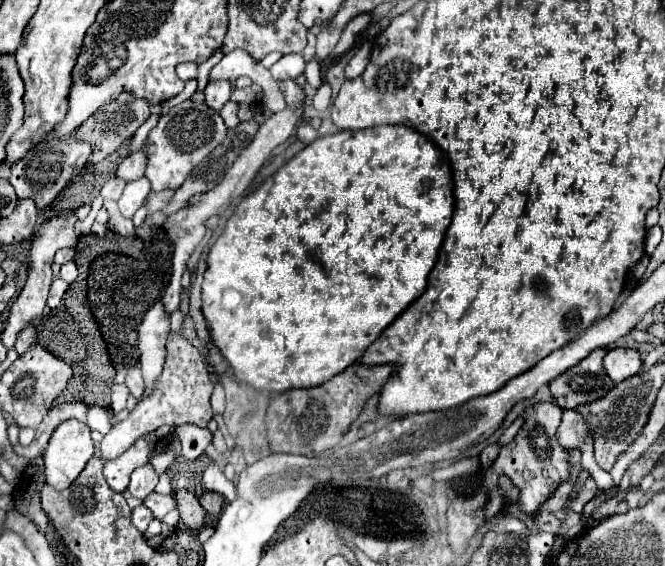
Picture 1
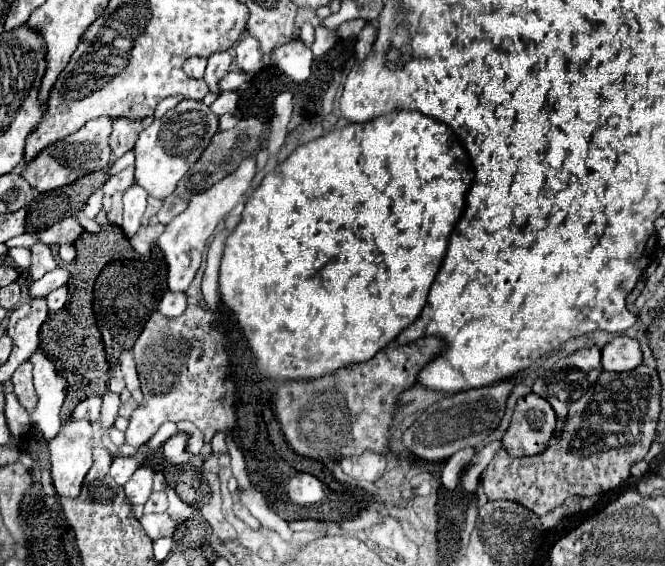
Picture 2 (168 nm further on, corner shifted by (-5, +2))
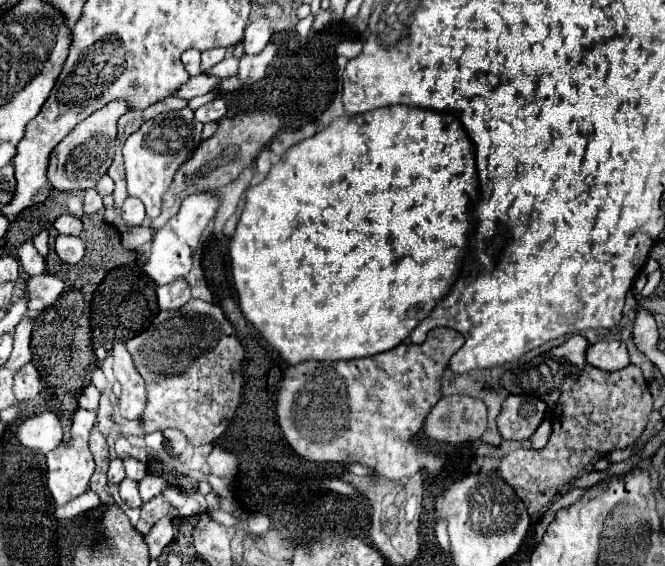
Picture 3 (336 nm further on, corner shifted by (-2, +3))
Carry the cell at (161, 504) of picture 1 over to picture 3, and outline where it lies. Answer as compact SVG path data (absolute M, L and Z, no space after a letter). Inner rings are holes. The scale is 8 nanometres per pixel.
M154 496L150 502L142 504L142 510L140 510L140 520L136 524L136 528L142 532L142 534L148 534L148 530L168 514L168 502L164 496Z

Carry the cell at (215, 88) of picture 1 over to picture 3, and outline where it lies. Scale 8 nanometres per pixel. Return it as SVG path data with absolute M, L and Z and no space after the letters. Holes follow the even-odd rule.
M224 48L206 50L206 52L202 54L202 72L208 72L208 68L216 66L224 56L226 56L226 50L224 50Z

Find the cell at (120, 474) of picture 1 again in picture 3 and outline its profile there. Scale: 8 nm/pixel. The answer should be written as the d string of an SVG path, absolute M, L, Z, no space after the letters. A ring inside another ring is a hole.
M120 458L110 460L110 468L108 468L108 480L110 480L110 482L114 482L114 484L118 484L122 478L124 478L124 464L122 464L122 460L120 460Z

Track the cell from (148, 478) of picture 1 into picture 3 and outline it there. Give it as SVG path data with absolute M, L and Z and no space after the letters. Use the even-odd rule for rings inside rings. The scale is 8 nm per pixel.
M124 478L120 484L120 498L130 506L130 508L140 508L142 506L142 500L140 500L140 492L138 492L138 482L136 480L130 480L130 478Z

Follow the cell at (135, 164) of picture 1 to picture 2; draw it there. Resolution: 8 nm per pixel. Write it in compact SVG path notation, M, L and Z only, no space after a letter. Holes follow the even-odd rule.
M127 167L127 169L123 169L121 173L117 173L115 177L111 177L111 179L103 185L103 191L105 191L105 195L113 195L113 193L117 193L117 191L125 193L133 183L135 183L135 179L133 179L133 167Z

